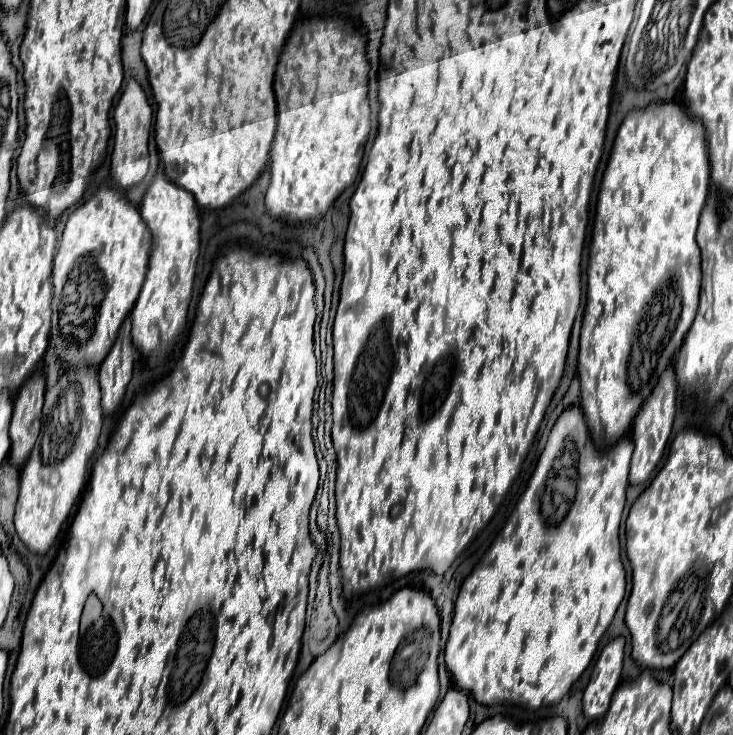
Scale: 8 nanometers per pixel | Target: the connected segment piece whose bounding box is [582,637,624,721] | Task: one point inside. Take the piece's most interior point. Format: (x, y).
(606, 673)

